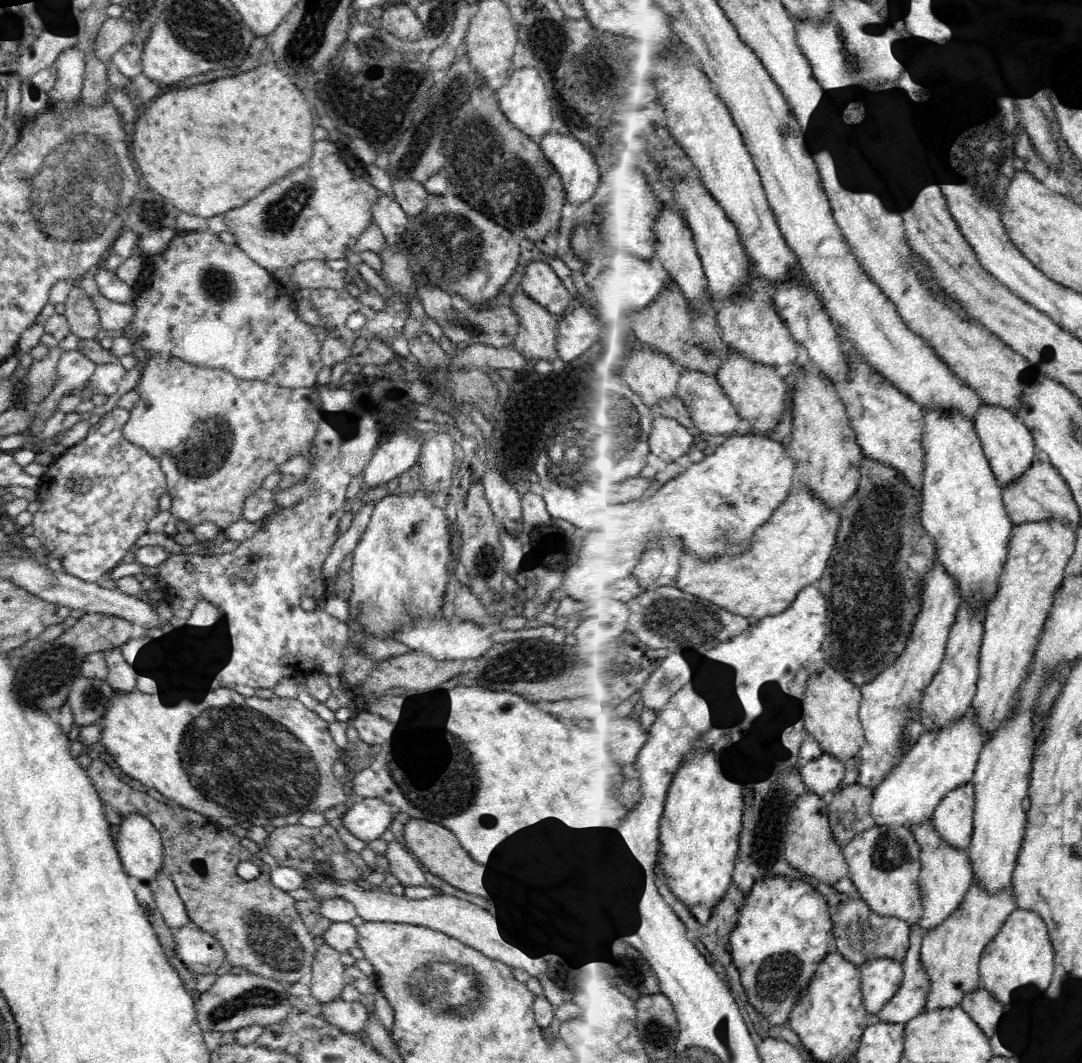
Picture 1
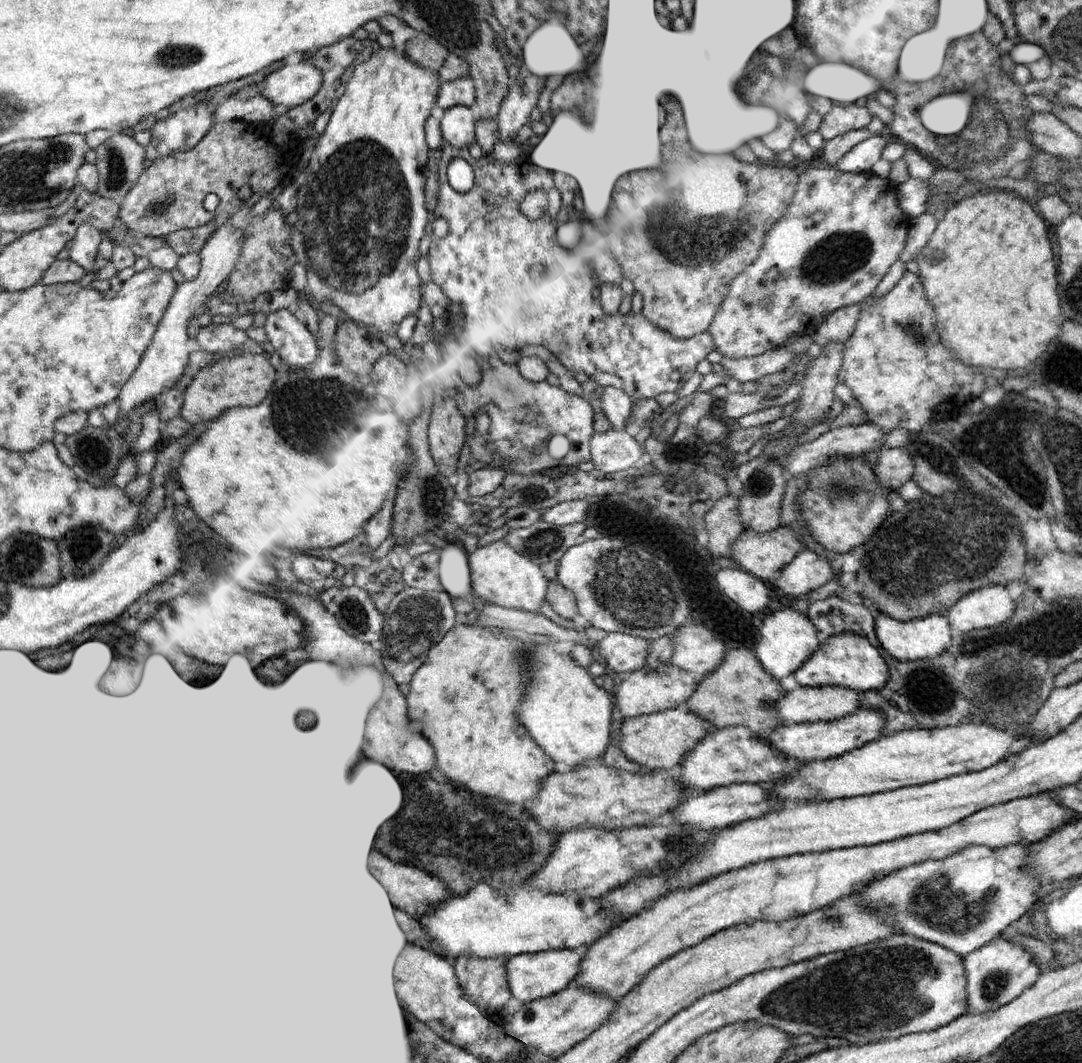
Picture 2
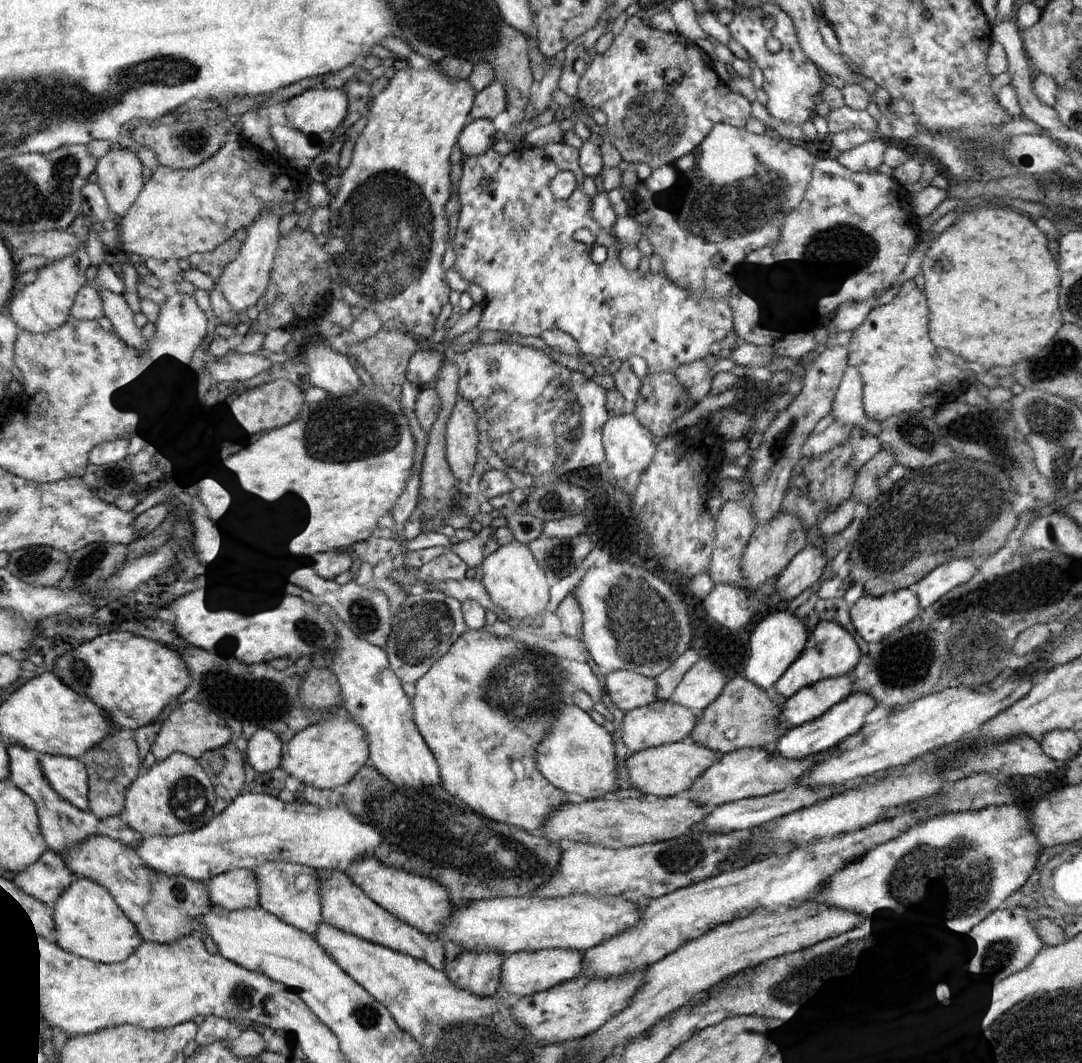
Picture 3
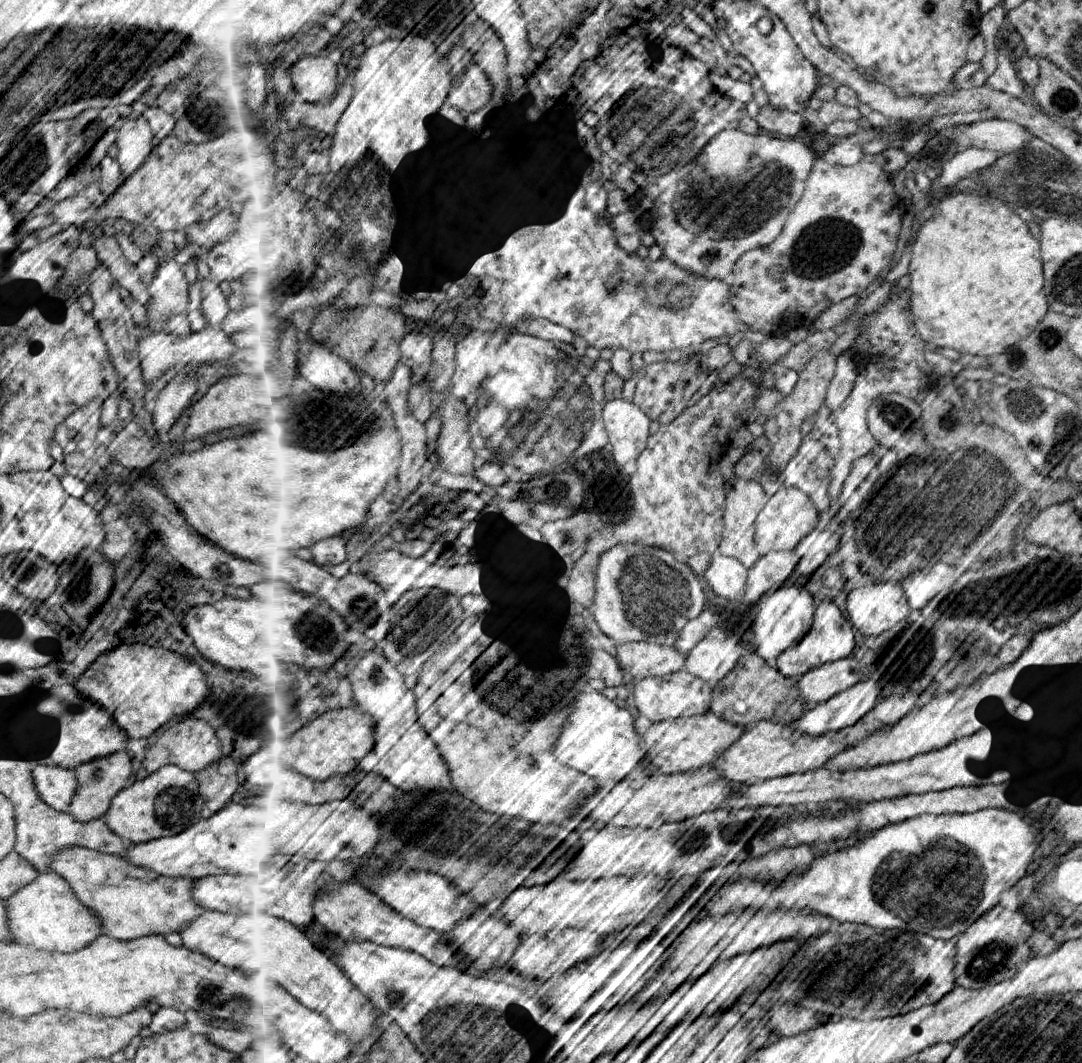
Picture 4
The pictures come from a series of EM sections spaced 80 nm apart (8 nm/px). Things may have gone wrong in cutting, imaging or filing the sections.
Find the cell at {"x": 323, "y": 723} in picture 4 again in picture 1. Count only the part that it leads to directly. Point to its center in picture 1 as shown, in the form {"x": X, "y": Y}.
{"x": 831, "y": 714}

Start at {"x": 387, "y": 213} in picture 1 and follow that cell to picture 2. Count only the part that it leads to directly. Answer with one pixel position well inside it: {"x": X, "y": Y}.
{"x": 846, "y": 442}

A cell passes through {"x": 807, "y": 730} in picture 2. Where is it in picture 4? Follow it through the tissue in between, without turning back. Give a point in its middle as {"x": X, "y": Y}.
{"x": 852, "y": 705}

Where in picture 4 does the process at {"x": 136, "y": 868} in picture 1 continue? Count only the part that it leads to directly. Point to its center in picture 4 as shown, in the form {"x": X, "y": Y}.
{"x": 314, "y": 78}

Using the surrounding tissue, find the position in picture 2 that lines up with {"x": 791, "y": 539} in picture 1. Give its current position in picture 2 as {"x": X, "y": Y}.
{"x": 482, "y": 745}

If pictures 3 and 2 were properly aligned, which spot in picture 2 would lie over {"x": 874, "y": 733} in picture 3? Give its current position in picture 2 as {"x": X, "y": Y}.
{"x": 899, "y": 750}

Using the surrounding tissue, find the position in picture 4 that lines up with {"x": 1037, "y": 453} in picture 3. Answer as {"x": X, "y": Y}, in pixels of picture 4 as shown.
{"x": 1027, "y": 449}

